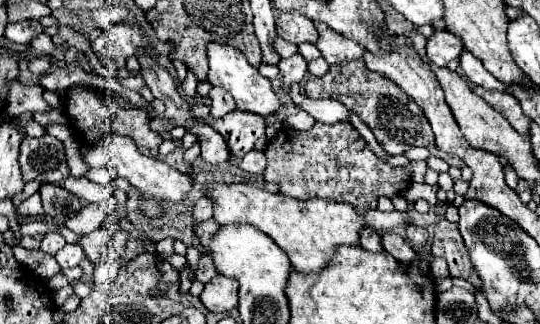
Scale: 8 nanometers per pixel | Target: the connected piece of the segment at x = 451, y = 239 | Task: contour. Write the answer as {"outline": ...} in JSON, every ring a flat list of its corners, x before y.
{"outline":[[445,218,437,222,433,244,431,244,431,252,435,256,445,258,451,276,463,278,469,284,481,288,481,278,473,270,473,264,469,260,469,252,465,250,465,244,463,244,463,238,459,234,457,224,453,224,453,222,445,220]]}

